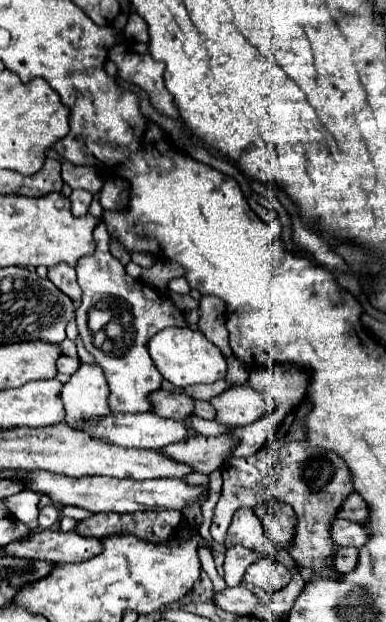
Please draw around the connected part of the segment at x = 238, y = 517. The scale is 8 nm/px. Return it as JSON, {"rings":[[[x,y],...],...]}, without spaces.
{"rings":[[[237,509],[225,539],[225,547],[229,545],[243,545],[247,549],[255,549],[259,553],[267,553],[267,555],[275,555],[275,545],[265,537],[265,529],[261,525],[261,521],[255,517],[255,513],[251,509]]]}

